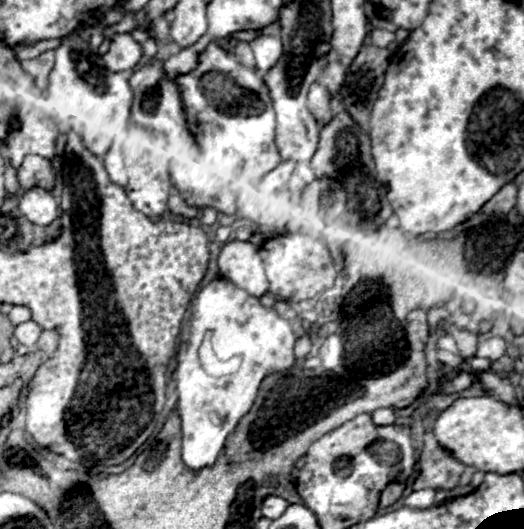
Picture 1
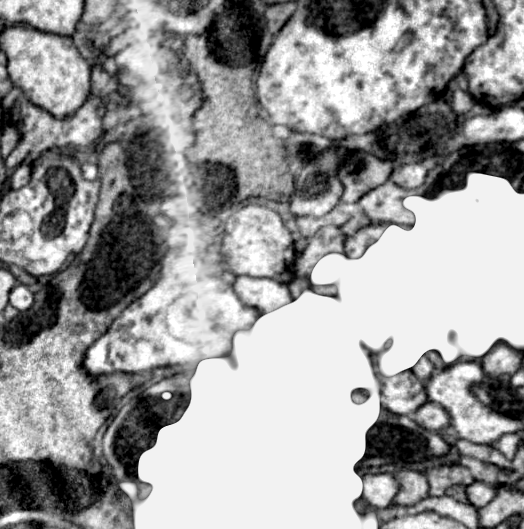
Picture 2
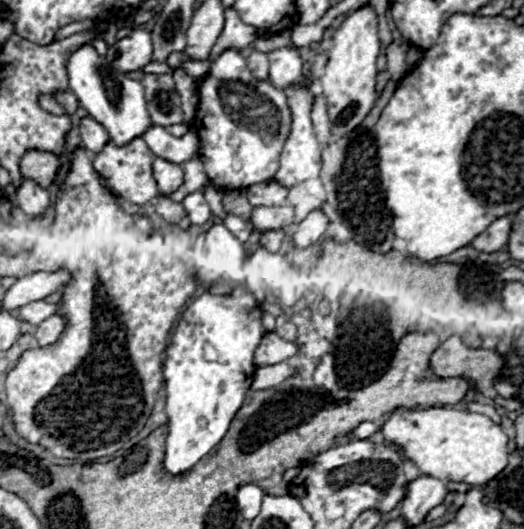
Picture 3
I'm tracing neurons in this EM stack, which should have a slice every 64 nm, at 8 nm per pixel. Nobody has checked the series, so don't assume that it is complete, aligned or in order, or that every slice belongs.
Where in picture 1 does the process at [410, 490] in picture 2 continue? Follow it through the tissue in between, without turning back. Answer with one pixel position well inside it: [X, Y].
[35, 172]

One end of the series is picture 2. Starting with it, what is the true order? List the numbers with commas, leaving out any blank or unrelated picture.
2, 1, 3

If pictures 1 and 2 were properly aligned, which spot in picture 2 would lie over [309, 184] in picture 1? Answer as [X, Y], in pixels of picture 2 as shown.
[328, 205]

